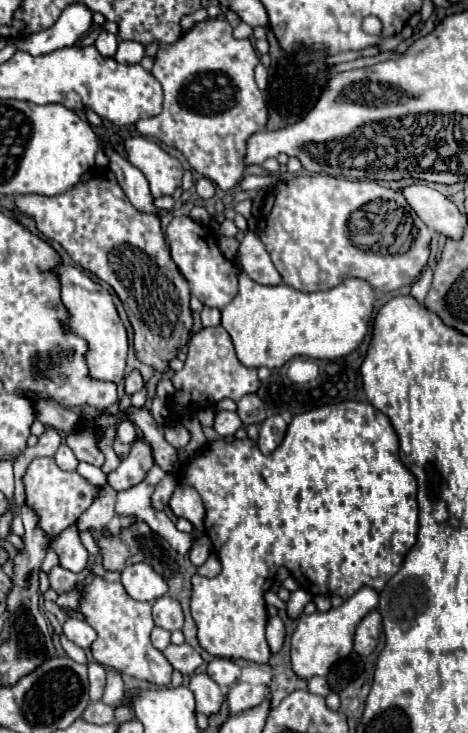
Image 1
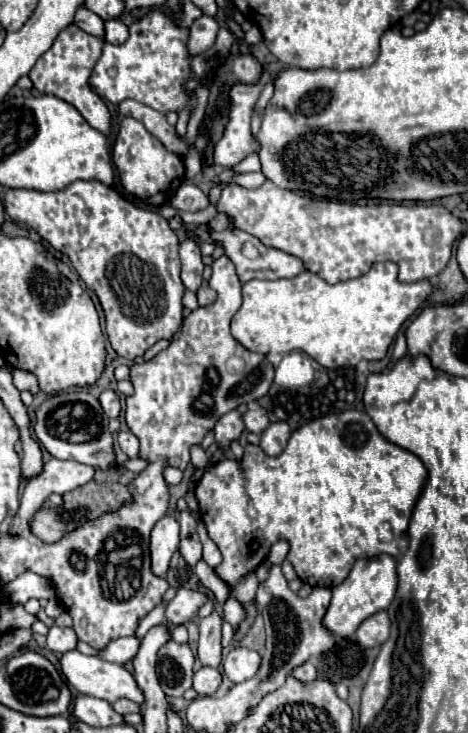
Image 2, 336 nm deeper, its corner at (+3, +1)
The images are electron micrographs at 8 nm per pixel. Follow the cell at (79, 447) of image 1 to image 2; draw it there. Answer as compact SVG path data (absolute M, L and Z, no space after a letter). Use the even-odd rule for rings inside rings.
M67 391L43 401L37 409L33 433L41 447L57 459L73 459L99 471L117 469L113 433L109 431L109 417L101 409L99 399L89 391Z

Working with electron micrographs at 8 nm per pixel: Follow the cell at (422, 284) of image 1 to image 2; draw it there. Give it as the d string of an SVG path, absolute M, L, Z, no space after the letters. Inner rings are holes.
M401 331L395 339L395 347L393 347L393 359L401 359L403 355L407 353L407 337L405 337L405 331Z

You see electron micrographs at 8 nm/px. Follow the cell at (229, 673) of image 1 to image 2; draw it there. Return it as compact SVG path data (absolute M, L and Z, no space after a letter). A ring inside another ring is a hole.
M235 647L225 657L223 669L225 669L225 675L233 683L243 683L257 673L259 663L261 663L261 657L259 657L257 651L251 651L251 649L245 649L245 647Z

